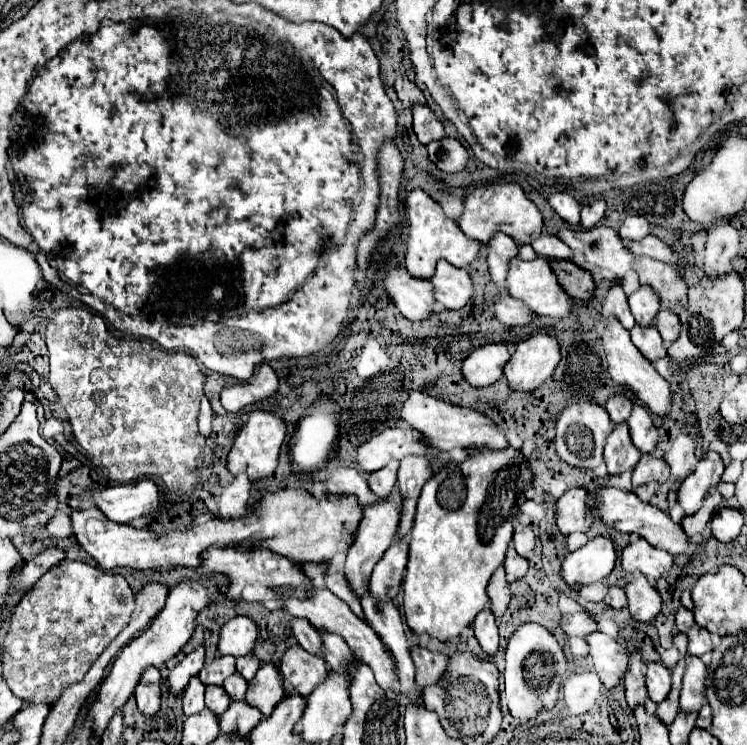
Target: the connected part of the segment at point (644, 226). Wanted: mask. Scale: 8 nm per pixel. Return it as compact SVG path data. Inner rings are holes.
M639 215L627 217L627 219L623 221L621 229L619 229L621 239L629 239L629 241L639 241L639 239L647 237L649 233L651 233L649 223L647 223L643 217L639 217Z

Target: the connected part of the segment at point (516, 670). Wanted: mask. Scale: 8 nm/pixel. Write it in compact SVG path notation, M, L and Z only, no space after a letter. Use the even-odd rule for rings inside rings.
M521 625L509 639L505 651L505 695L509 713L521 721L535 719L541 709L553 709L561 681L567 671L567 659L557 639L541 625Z

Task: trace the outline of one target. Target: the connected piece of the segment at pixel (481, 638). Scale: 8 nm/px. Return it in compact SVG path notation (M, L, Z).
M489 609L481 611L475 617L473 631L475 631L475 637L477 637L479 645L481 645L481 649L487 655L495 655L497 649L499 649L499 631L497 631L497 625L495 625L495 617L493 617L493 613Z

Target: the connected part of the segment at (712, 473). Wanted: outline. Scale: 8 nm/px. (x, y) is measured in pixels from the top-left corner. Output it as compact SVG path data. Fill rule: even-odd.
M709 451L699 461L695 473L681 483L677 493L677 503L683 507L685 515L693 515L699 511L701 501L705 499L709 489L719 483L723 471L725 471L725 465L715 451Z

